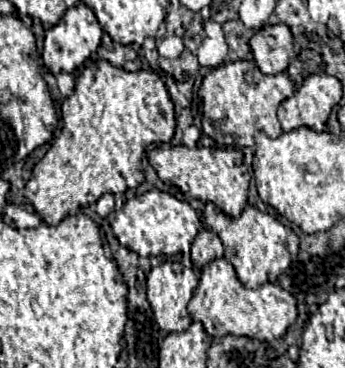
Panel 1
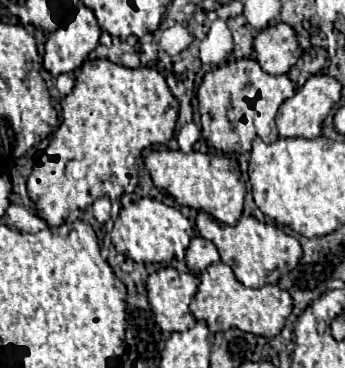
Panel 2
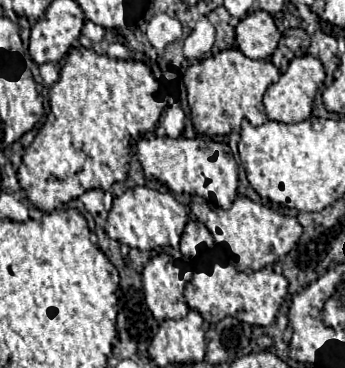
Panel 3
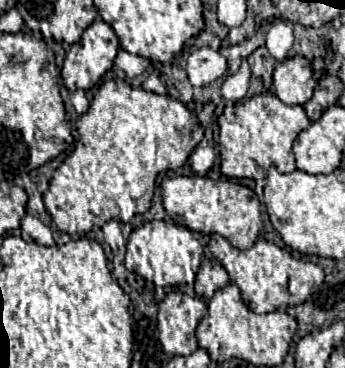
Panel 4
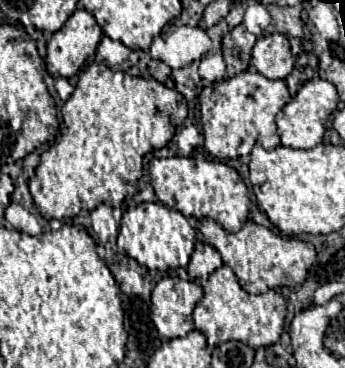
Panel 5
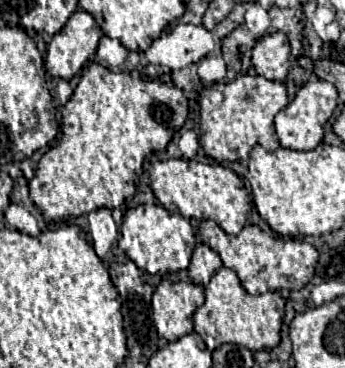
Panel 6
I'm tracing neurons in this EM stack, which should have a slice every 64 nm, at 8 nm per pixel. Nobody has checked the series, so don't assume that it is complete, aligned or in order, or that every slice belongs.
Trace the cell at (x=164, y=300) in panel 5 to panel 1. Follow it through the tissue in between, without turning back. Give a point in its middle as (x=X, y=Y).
(x=170, y=289)

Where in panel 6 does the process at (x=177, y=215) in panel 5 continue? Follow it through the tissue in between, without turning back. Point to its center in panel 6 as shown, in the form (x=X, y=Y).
(x=159, y=242)

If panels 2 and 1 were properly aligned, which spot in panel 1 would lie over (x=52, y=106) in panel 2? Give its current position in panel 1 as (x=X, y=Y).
(x=54, y=110)

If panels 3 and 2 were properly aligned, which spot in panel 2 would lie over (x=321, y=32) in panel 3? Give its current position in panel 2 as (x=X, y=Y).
(x=342, y=52)

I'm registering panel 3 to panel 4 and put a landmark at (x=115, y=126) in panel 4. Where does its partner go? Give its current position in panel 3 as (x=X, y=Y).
(x=84, y=96)

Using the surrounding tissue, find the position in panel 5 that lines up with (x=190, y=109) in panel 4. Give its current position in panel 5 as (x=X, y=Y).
(x=170, y=87)

